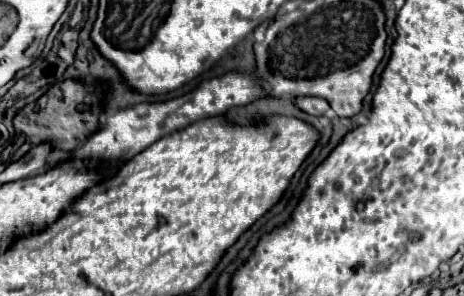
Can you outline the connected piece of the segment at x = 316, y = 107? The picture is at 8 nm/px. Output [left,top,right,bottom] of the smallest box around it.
[294,97,328,115]

